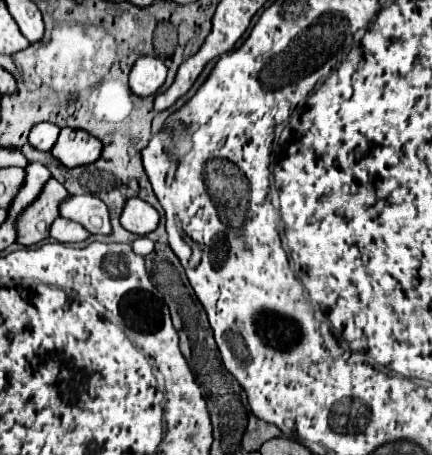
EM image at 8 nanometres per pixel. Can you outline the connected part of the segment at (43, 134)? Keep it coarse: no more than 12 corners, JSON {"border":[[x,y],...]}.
{"border":[[40,122],[30,130],[28,142],[38,150],[50,150],[60,128]]}

